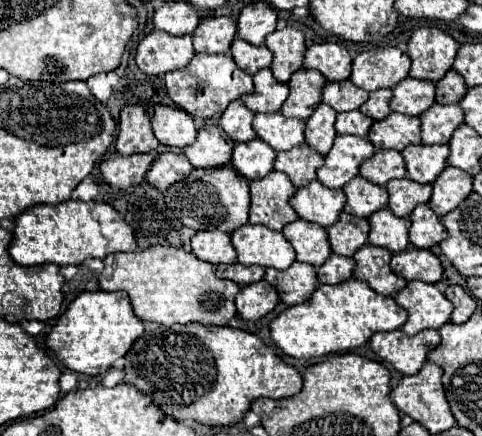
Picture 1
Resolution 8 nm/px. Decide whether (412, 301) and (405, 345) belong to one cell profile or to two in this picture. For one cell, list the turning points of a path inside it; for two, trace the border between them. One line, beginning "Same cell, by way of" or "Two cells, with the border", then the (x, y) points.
Two cells, with the border (401, 329), (402, 332), (406, 334), (406, 336), (415, 336), (422, 330), (427, 329), (437, 330)

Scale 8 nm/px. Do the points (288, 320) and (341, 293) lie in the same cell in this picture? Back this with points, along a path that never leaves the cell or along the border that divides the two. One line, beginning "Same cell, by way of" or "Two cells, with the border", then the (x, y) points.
Same cell, by way of (329, 319)

